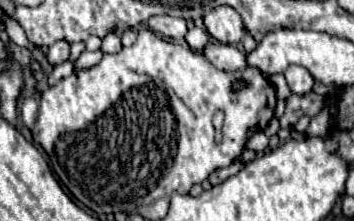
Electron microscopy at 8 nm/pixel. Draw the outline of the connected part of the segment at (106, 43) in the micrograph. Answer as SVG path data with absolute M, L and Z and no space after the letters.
M107 34L105 38L103 38L103 46L101 46L101 50L103 52L109 52L109 54L115 54L115 52L119 52L121 50L121 38L117 36L117 34Z

